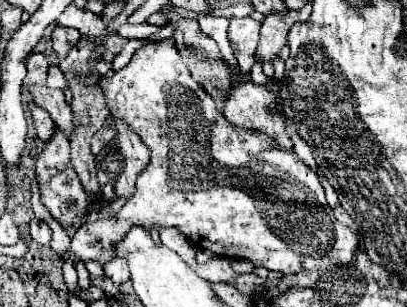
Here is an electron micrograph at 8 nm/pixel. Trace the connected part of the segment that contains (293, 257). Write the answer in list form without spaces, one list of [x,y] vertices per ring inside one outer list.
[[[172,38],[146,44],[136,50],[130,64],[116,72],[110,80],[102,80],[100,88],[106,96],[110,114],[126,120],[126,124],[142,136],[150,148],[150,162],[138,174],[136,194],[124,204],[120,216],[90,216],[88,224],[84,222],[72,238],[72,252],[62,254],[62,260],[76,262],[80,258],[84,262],[98,258],[106,264],[114,258],[112,246],[134,224],[142,224],[146,230],[152,226],[180,228],[180,232],[200,248],[226,258],[246,258],[254,266],[264,266],[266,270],[282,274],[296,274],[306,268],[332,268],[346,264],[352,258],[358,246],[358,236],[352,228],[334,218],[316,172],[312,172],[312,168],[308,168],[292,148],[278,146],[264,132],[238,128],[228,122],[216,108],[212,96],[196,80],[192,80]]]

